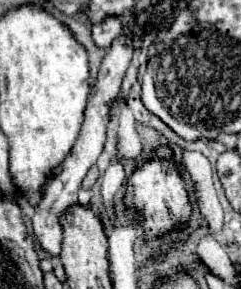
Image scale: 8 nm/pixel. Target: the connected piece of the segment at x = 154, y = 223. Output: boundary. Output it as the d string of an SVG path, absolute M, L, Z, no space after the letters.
M158 149L156 157L150 159L148 163L140 165L134 175L128 179L128 189L124 197L126 205L134 211L140 211L144 215L144 229L146 233L166 233L174 225L188 221L190 217L190 203L188 203L188 193L182 181L182 175L178 171L178 165L172 161L172 151L170 149Z

